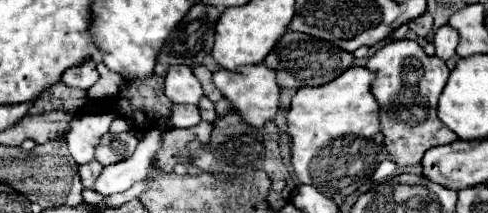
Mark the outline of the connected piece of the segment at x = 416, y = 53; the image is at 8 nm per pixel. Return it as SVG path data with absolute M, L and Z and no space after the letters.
M402 39L380 47L368 59L366 67L376 73L372 93L380 103L384 145L398 165L416 165L420 163L424 151L438 145L448 145L458 139L436 115L438 97L450 75L446 63L440 57L430 57L416 41Z

